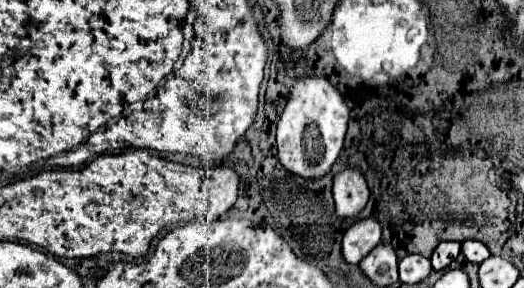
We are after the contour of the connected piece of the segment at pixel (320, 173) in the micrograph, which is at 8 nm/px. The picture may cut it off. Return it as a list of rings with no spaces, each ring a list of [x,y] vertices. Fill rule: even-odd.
[[[307,72],[305,78],[295,80],[289,102],[277,124],[277,148],[281,166],[291,174],[307,180],[327,176],[343,148],[347,120],[349,108],[337,88],[333,88],[325,76],[319,78]]]

